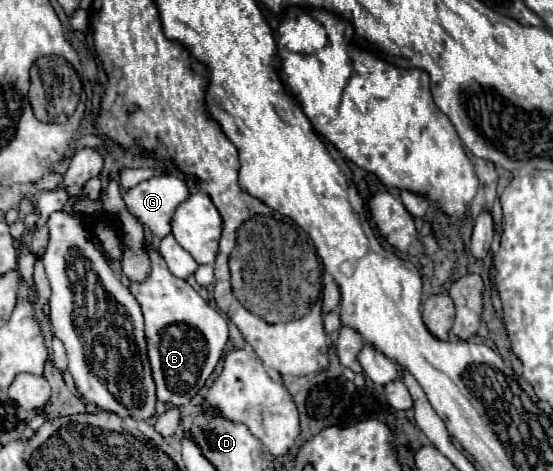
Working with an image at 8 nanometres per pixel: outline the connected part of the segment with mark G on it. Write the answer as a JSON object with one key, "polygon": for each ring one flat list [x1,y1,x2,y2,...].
{"polygon":[[176,175,152,177,122,195,126,209,160,239,170,233,172,213,186,197,188,187]]}

